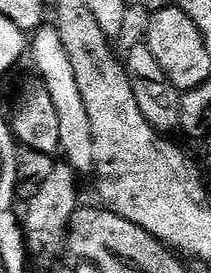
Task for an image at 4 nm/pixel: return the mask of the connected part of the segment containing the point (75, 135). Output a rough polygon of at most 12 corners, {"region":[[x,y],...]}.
{"region":[[57,27],[30,40],[60,122],[60,152],[94,171],[92,125]]}

